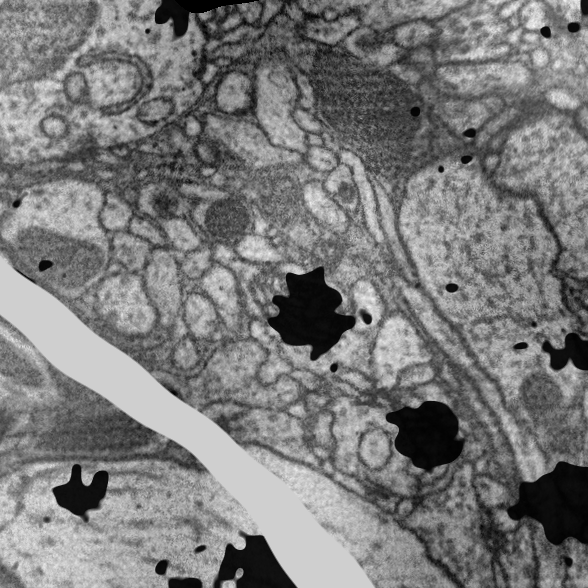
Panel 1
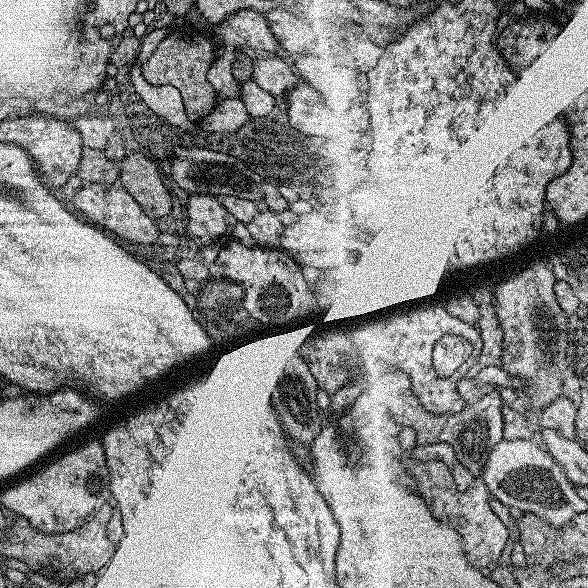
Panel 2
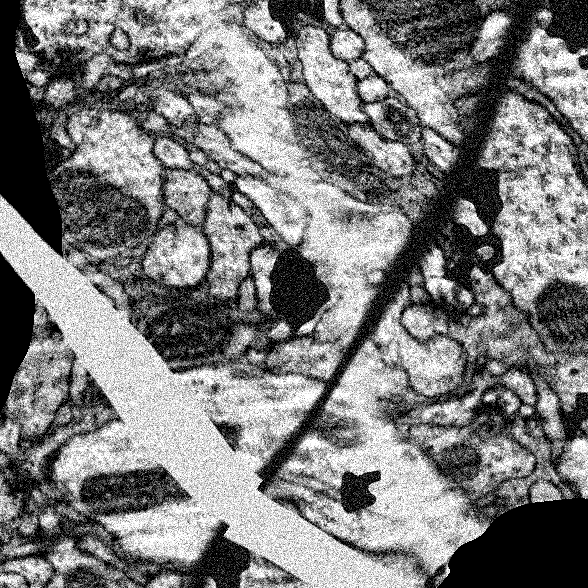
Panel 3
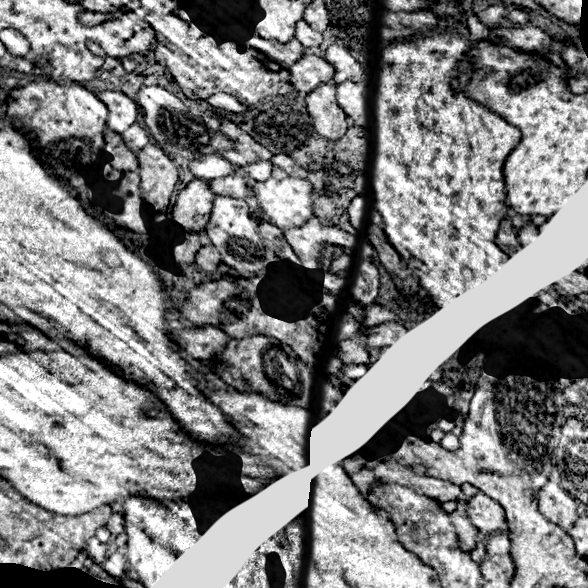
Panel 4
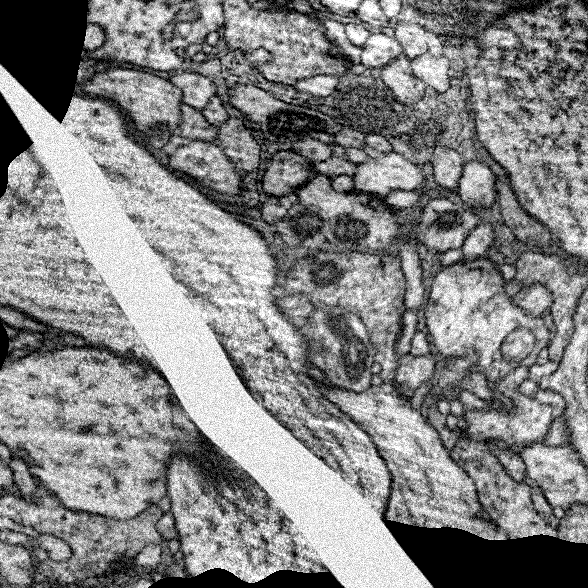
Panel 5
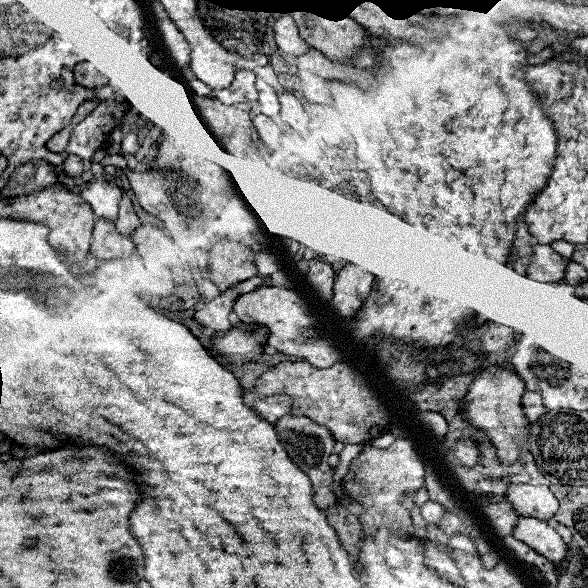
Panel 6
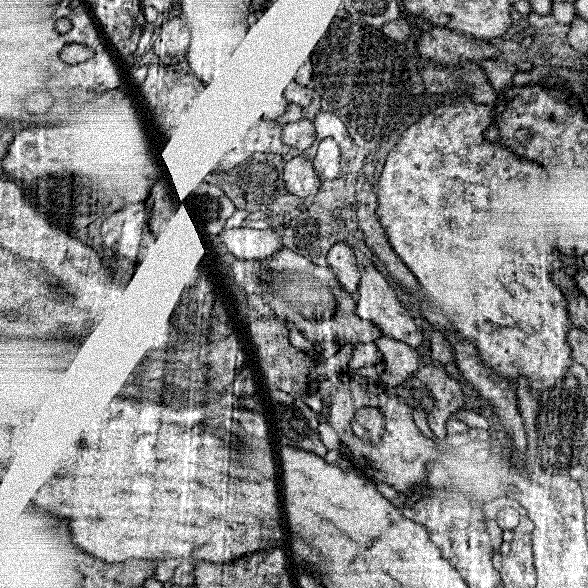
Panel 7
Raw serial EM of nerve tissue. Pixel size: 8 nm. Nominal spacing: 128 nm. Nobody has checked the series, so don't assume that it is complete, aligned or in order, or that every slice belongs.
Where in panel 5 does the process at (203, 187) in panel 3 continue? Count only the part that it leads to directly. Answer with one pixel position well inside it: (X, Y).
(194, 127)

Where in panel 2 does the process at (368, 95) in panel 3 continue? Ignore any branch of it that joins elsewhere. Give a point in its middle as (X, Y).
(272, 76)

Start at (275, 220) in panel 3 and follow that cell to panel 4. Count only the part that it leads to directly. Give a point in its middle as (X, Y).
(234, 233)

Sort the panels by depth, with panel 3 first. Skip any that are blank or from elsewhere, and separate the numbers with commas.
3, 1, 7, 4, 5, 2, 6

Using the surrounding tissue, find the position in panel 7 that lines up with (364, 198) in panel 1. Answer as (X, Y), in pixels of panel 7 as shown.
(343, 173)

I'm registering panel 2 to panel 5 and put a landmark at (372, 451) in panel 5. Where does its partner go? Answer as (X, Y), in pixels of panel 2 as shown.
(318, 501)

